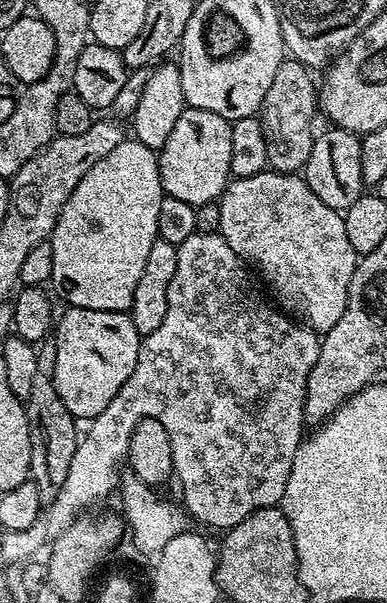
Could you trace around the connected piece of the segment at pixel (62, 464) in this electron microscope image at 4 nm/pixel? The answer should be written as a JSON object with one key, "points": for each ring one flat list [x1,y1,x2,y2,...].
{"points":[[44,341,37,347,37,370,33,372,33,386,25,401,29,429,31,430,31,474,37,485,44,504,55,500,65,485,65,476,69,473,69,461,73,461,75,447,81,438,75,432,77,420,65,409,65,401,57,393,55,370,57,369,57,345,53,341]]}

